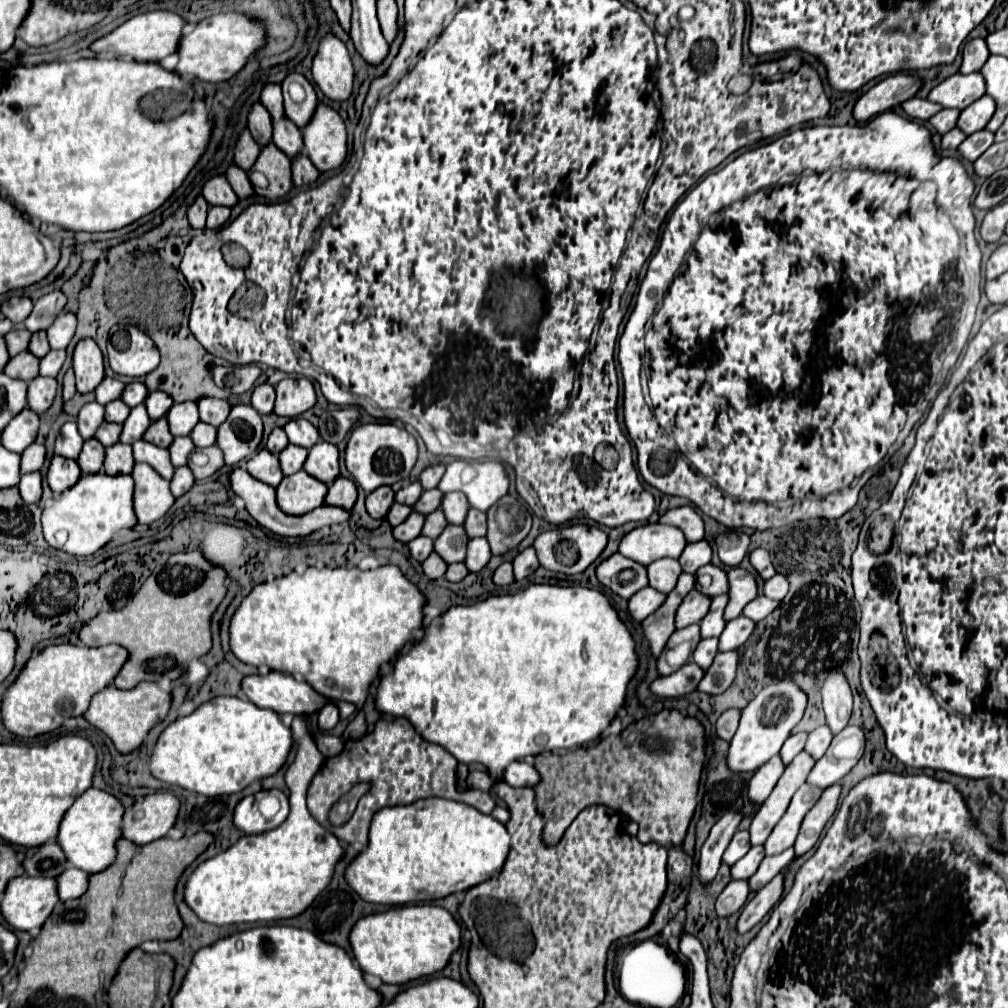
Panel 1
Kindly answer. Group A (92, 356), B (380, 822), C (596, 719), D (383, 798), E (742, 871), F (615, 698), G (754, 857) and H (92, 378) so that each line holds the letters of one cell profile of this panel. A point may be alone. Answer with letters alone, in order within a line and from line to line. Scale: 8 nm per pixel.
A H
B
C F
D
E G

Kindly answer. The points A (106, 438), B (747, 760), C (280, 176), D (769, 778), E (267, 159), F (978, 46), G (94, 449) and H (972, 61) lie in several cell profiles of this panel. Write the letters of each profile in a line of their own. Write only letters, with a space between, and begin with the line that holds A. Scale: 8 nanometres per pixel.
A
B
C E
D
F H
G

